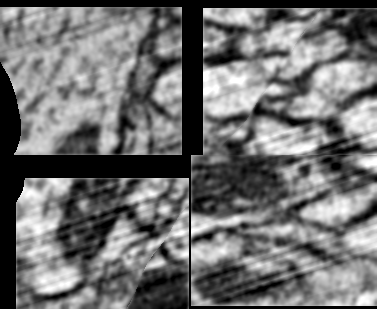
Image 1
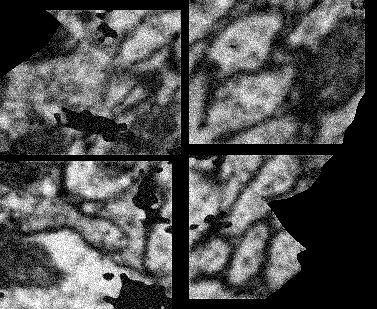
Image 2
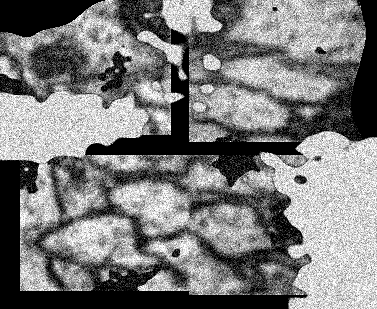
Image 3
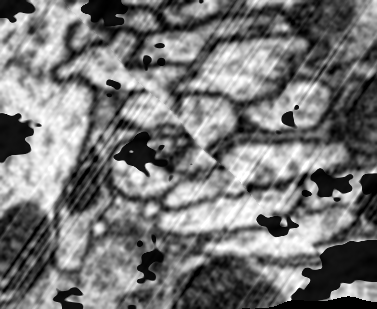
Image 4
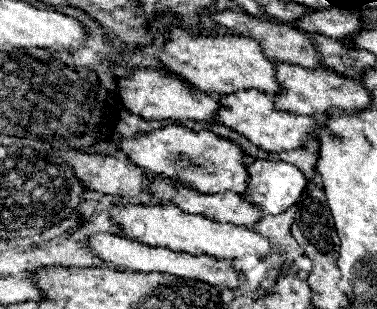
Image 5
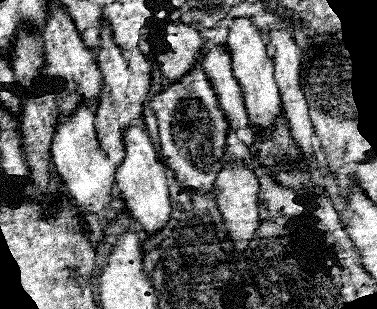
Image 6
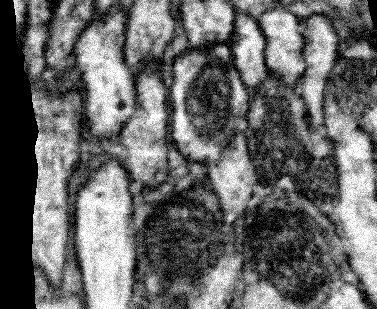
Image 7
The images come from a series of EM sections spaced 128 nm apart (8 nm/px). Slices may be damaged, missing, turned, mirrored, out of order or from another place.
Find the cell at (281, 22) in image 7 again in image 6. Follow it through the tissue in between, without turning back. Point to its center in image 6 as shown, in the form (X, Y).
(253, 69)

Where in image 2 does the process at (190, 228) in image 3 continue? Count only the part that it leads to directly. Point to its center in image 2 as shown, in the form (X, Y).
(245, 44)

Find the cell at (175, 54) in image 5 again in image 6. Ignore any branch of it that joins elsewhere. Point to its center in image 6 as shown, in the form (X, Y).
(92, 180)

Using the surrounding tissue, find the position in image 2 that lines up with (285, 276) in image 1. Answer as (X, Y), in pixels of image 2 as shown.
(84, 15)

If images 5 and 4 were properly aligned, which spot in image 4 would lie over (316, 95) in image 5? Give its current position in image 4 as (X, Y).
(87, 71)

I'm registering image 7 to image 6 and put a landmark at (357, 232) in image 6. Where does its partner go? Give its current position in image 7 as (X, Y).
(364, 244)

